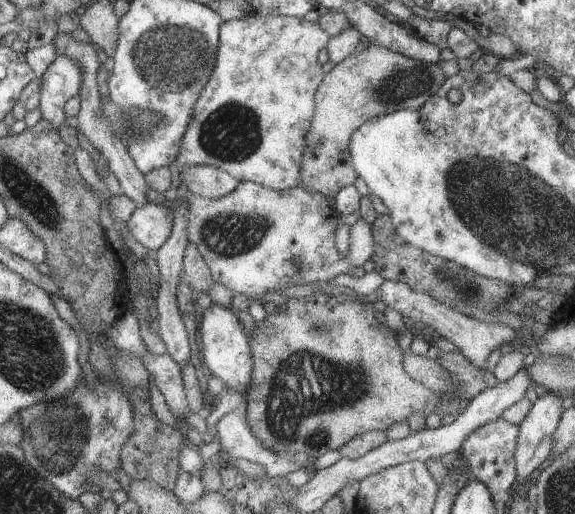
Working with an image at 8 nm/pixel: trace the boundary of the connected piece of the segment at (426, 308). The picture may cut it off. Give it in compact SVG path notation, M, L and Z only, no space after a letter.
M384 279L380 284L380 301L384 305L397 310L405 321L422 323L427 327L433 328L435 332L461 350L461 353L472 364L479 369L487 370L488 356L496 347L506 344L514 340L517 336L514 329L504 322L489 323L480 321L474 317L469 317L444 303L438 302L435 298L428 296L426 293L416 292L410 288L406 283L401 283L392 279Z

